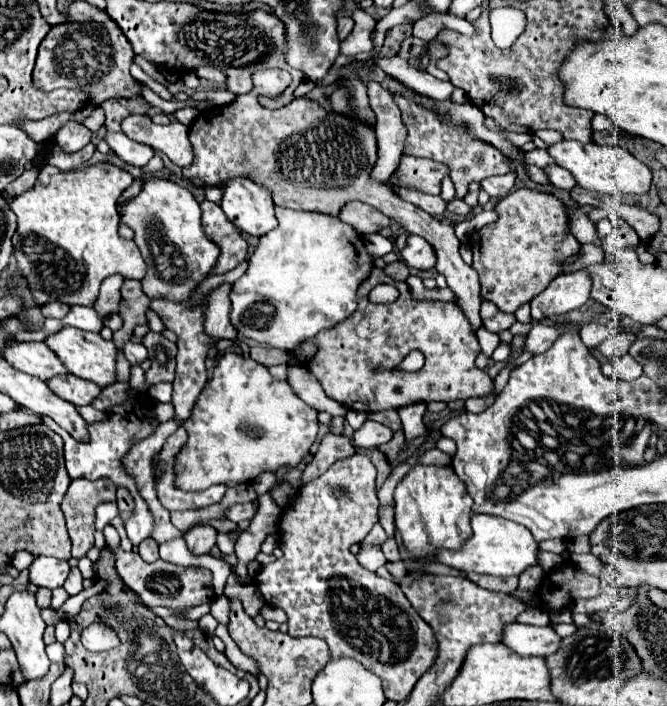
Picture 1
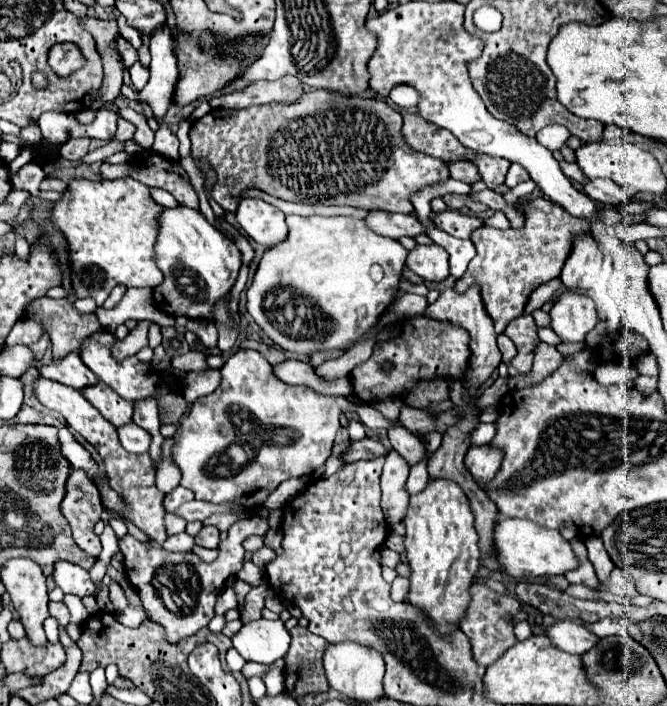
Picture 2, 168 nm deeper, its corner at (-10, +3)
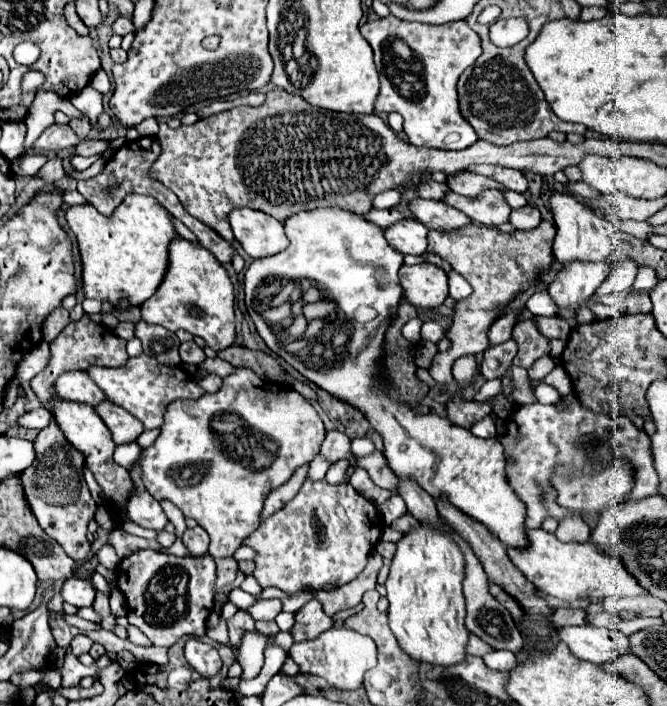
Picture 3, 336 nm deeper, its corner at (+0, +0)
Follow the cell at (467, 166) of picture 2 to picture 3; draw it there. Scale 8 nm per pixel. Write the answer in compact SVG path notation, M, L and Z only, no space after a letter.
M460 172L456 176L450 176L450 188L456 192L456 194L462 194L462 196L478 196L480 192L488 190L488 188L496 188L500 192L504 192L506 188L486 176L478 176L478 174L470 174L470 172Z

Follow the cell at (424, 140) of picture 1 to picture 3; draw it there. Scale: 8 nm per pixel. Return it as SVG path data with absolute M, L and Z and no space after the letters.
M486 190L478 198L467 198L450 191L444 202L470 216L474 222L482 226L500 226L508 222L512 208L506 204L502 192L498 190Z

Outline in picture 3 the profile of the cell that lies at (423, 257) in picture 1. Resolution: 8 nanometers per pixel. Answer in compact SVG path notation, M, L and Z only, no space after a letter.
M428 262L402 266L400 284L404 288L404 300L422 312L436 310L448 296L446 272Z

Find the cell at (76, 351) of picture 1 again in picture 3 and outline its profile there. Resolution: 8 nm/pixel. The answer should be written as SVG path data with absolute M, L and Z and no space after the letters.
M140 354L136 358L130 358L130 368L88 368L90 378L106 392L108 400L122 406L130 414L134 414L146 430L160 428L164 422L164 410L166 404L170 404L176 398L200 398L204 390L198 386L198 382L180 366L166 366L154 360L152 356Z

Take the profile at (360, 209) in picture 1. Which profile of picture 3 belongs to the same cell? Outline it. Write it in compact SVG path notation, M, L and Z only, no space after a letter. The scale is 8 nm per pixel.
M404 220L384 230L386 240L392 244L394 250L406 254L420 256L426 252L428 246L428 228L422 226L418 220Z

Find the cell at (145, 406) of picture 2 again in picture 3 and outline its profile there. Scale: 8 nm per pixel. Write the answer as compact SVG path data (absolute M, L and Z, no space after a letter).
M138 464L132 468L132 476L134 476L134 484L138 486L138 494L134 498L130 498L130 502L126 506L126 514L128 514L130 522L136 522L138 526L148 528L148 530L162 530L168 524L168 520L164 516L164 510L160 508L160 502L156 502L146 492L146 488L142 488Z

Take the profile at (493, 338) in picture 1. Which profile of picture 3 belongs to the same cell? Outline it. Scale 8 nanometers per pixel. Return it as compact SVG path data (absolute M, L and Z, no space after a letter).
M508 340L508 342L492 346L492 348L486 348L484 356L482 356L482 364L480 364L480 374L486 380L502 378L510 370L516 352L518 352L518 346L516 346L514 340Z

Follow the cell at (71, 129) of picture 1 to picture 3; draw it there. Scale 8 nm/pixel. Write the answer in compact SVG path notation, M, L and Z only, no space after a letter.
M58 156L50 158L50 162L46 162L38 172L38 178L42 178L46 184L56 184L62 176L64 176L62 158L58 158Z

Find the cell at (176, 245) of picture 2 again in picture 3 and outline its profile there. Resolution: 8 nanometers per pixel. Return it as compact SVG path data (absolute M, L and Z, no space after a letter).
M176 238L174 244L170 244L170 264L164 282L158 292L140 306L140 310L144 322L164 326L170 332L186 330L204 338L204 342L216 352L232 346L236 340L234 288L226 270L214 260L212 252L194 246L184 238Z

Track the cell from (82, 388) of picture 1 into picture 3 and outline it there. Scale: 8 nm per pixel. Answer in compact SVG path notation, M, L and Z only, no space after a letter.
M102 402L96 408L98 416L104 420L104 424L110 428L112 438L116 444L128 444L128 442L136 442L138 436L146 430L138 418L134 418L130 412L126 412L124 408L118 408L112 402Z

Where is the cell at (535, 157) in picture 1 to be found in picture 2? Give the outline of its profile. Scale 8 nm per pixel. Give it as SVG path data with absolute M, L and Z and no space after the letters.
M560 161L560 169L564 171L566 177L570 177L574 183L584 183L584 173L580 173L580 167L576 163L570 163L570 161Z

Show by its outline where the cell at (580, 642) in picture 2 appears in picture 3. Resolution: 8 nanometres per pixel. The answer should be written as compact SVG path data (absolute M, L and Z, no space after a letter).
M586 624L560 628L558 640L566 642L574 656L592 664L608 664L630 652L630 642L622 632Z

